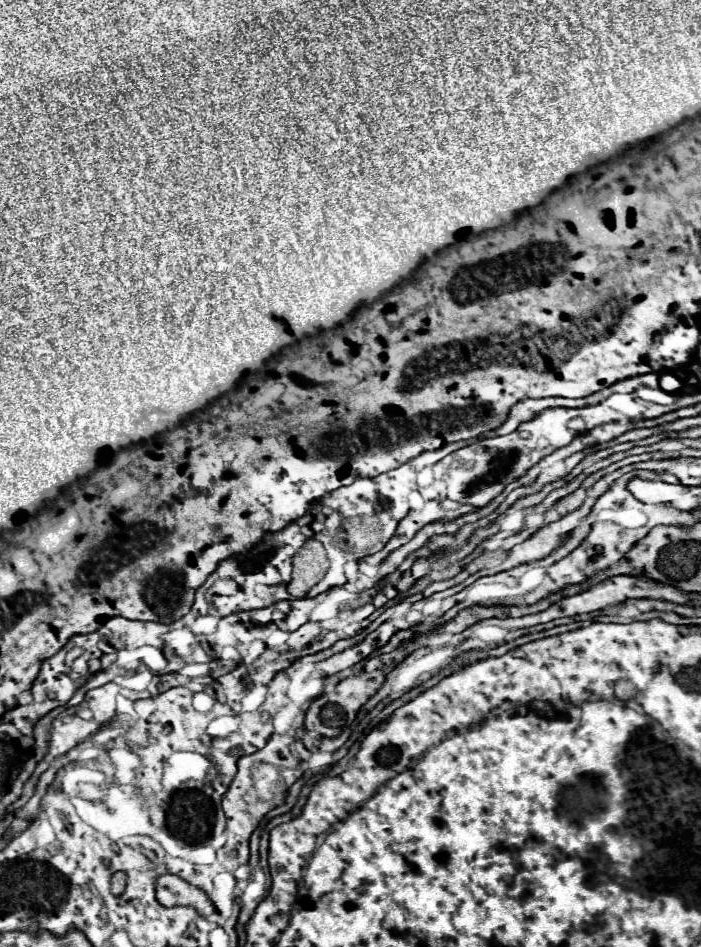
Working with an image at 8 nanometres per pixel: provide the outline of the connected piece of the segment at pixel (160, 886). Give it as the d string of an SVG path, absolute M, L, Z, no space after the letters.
M163 874L155 880L155 888L157 888L157 900L163 906L191 906L201 916L209 916L215 912L215 906L209 900L209 896L203 890L181 880L179 876Z

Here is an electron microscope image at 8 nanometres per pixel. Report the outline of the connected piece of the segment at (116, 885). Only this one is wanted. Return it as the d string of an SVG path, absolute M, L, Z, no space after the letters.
M115 872L111 876L111 892L115 896L121 896L125 890L125 882L127 882L127 874L125 872Z

